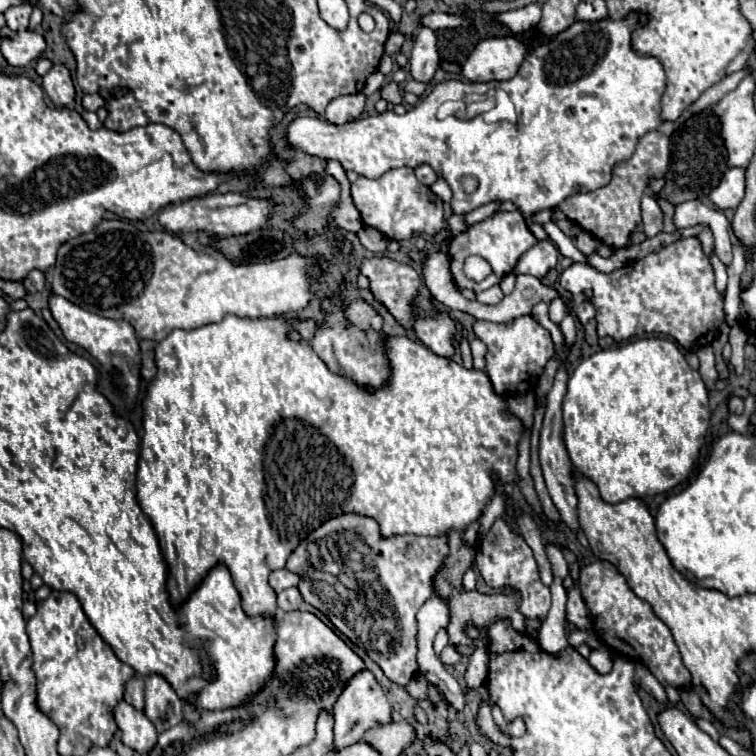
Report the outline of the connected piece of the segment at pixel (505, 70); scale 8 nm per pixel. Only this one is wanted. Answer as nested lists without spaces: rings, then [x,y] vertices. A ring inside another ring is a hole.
[[[514,37],[484,39],[470,53],[462,75],[470,81],[506,81],[516,75],[526,57],[526,47]]]

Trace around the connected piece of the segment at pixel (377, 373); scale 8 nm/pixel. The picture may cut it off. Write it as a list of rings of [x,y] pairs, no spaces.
[[[322,299],[322,311],[326,315],[324,321],[316,327],[316,333],[310,339],[310,347],[326,363],[326,367],[332,373],[368,389],[370,393],[386,385],[392,377],[392,369],[382,339],[384,319],[374,311],[374,307],[362,299],[356,299],[344,307],[336,299]]]

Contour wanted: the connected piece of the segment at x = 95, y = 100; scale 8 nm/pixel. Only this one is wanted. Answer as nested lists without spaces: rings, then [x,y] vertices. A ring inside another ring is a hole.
[[[84,95],[82,97],[82,107],[86,111],[98,111],[104,105],[104,99],[100,95]]]

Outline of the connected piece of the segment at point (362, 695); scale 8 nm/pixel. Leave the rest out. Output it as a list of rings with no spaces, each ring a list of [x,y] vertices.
[[[360,671],[360,675],[356,675],[356,679],[348,681],[348,687],[342,691],[340,699],[336,701],[332,751],[342,751],[344,747],[350,747],[350,745],[358,743],[362,739],[364,731],[368,731],[372,727],[386,725],[390,721],[392,721],[392,707],[386,699],[384,691],[380,689],[380,685],[376,683],[376,679],[370,671]]]

